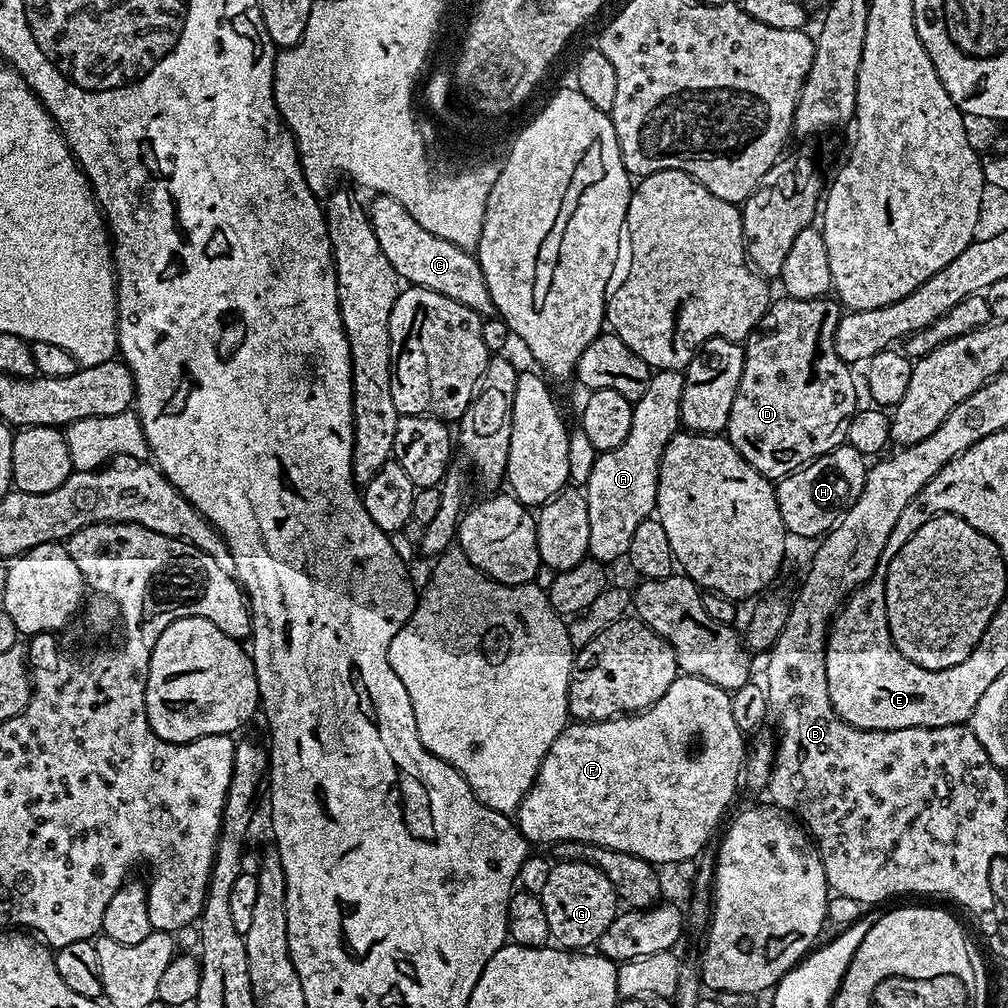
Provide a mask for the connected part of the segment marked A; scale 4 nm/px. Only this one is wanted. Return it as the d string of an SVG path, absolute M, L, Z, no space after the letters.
M675 368L653 371L646 394L632 406L630 434L626 442L609 452L601 452L590 470L586 485L588 513L590 514L590 542L588 556L593 560L609 562L627 557L630 538L643 520L656 510L656 491L660 459L670 438L681 427L680 403L684 372Z

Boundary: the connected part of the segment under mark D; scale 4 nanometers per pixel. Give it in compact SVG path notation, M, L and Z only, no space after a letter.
M784 296L779 299L773 299L769 303L768 311L760 319L758 328L759 331L765 332L765 336L758 337L759 335L757 335L755 338L749 339L744 348L742 378L738 382L738 390L734 394L734 406L730 406L730 418L728 419L728 427L726 429L727 440L736 447L738 454L742 454L744 461L751 468L758 470L773 482L780 481L783 476L789 476L791 472L797 472L804 465L810 463L811 460L817 460L819 456L825 456L827 452L834 450L839 444L845 443L848 438L850 422L858 411L858 403L856 404L856 380L852 377L853 369L849 365L844 364L842 358L838 358L838 350L834 350L834 330L838 326L842 315L841 305L832 298L803 300L793 296Z

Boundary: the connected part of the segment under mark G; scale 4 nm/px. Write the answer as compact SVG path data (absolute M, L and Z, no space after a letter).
M562 860L551 865L549 877L539 894L542 910L546 910L546 922L550 925L550 937L565 950L588 950L599 941L600 935L618 915L618 897L610 878L601 868L595 868L584 860Z

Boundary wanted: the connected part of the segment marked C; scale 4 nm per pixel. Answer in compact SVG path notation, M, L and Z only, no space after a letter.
M393 196L371 197L372 205L367 205L368 221L372 224L374 238L378 238L378 246L382 246L382 254L390 261L390 266L400 275L401 281L417 288L434 290L446 298L454 298L454 302L462 302L470 310L487 318L493 315L490 290L486 286L486 278L480 269L480 262L469 249L454 246L446 242L446 238L438 238L430 234L430 230L422 230L412 215L404 209L402 202Z

